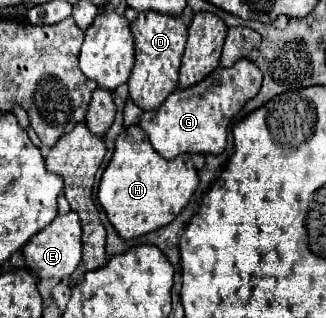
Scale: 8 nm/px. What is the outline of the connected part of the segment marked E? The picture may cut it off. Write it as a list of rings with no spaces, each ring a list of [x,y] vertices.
[[[68,212],[64,216],[56,216],[52,224],[42,228],[28,244],[22,248],[26,268],[38,276],[38,278],[68,278],[76,266],[80,264],[80,254],[82,254],[82,228],[80,228],[80,218],[76,212]]]

